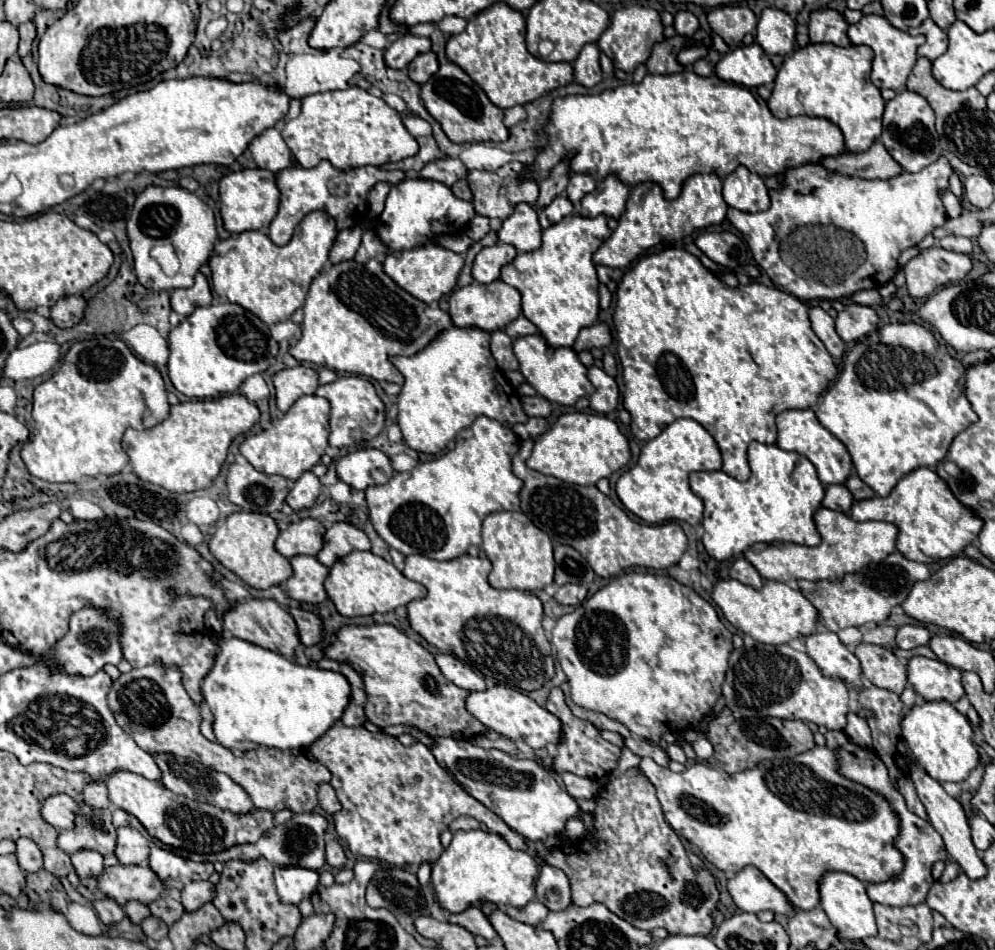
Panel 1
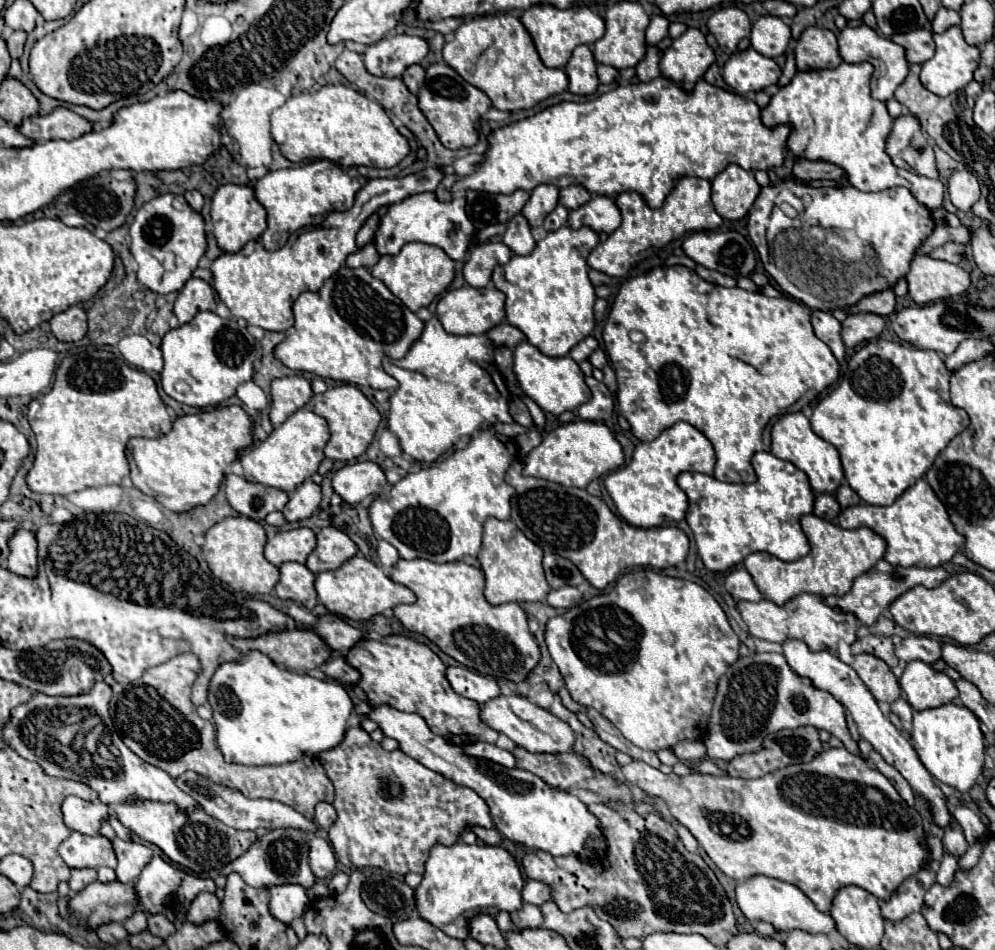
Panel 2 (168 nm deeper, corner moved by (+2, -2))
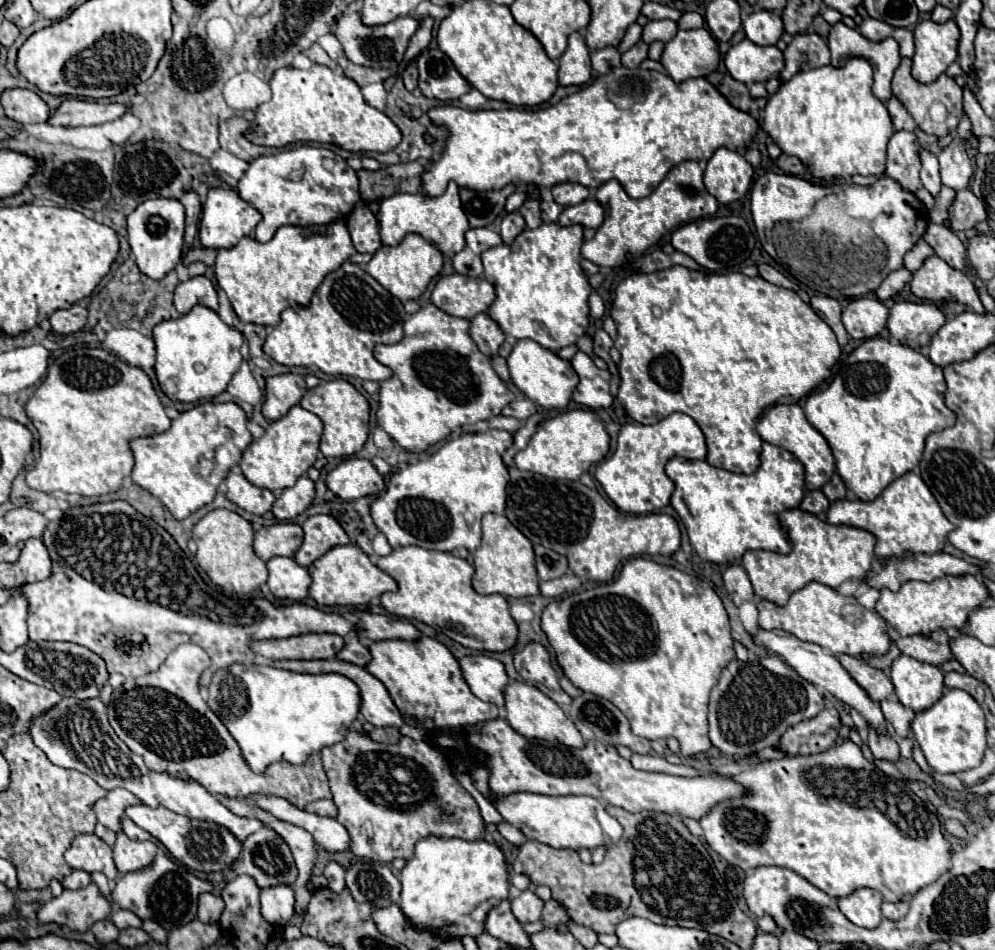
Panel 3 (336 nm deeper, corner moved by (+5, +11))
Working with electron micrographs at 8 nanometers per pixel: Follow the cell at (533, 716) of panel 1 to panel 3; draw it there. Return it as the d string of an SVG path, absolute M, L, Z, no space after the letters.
M510 682L504 690L504 700L506 700L506 704L504 704L506 720L518 734L522 734L526 738L538 738L538 740L554 742L554 744L564 744L570 748L584 746L584 740L582 740L580 732L576 730L574 722L560 710L560 706L556 702L552 702L536 686L526 684L526 682Z

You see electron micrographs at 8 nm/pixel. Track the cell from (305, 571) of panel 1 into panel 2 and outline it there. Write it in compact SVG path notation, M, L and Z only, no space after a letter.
M283 563L279 565L279 575L275 595L281 601L295 601L305 609L313 609L317 605L317 593L313 587L315 575L303 563Z

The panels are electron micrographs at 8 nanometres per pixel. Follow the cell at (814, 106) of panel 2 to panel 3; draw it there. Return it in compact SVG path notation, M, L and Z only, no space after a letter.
M850 58L844 66L822 66L794 74L772 94L764 108L764 130L784 154L798 156L810 164L810 172L830 180L838 176L878 176L886 170L886 144L894 134L886 104L872 94L872 66L866 58Z

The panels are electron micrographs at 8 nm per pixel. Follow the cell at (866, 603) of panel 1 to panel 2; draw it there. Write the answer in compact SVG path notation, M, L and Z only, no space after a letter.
M877 561L877 565L873 569L869 569L867 573L859 575L853 583L853 589L843 595L843 597L827 597L825 603L831 605L831 607L841 607L843 611L849 611L849 613L855 613L857 619L865 625L865 627L871 627L877 617L885 611L885 607L889 607L891 601L895 601L899 595L903 595L905 591L913 589L915 585L923 585L927 589L933 589L933 587L939 587L945 579L949 577L949 573L943 569L943 567L933 567L933 569L921 569L921 567L893 567L889 565L887 561Z

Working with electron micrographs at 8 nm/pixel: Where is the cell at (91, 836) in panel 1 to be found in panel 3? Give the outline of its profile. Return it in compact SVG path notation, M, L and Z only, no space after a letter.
M78 834L72 840L72 846L64 854L70 868L86 870L86 872L104 872L108 880L112 880L118 870L112 858L112 848L98 838L96 834Z

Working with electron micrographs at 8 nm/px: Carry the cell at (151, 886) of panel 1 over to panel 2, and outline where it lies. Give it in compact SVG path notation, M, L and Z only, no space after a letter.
M95 881L69 899L69 911L83 917L89 929L103 923L123 923L137 911L137 895L133 885Z

